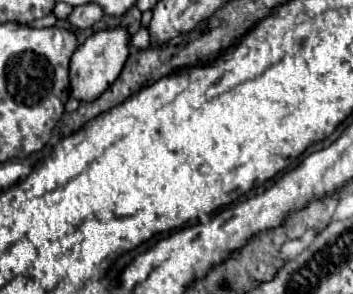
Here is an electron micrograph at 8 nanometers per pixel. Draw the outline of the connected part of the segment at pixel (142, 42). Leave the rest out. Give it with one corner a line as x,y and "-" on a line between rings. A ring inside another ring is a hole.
142,26
142,28
132,36
132,46
146,48
148,44
150,44
150,30
148,30
148,26

